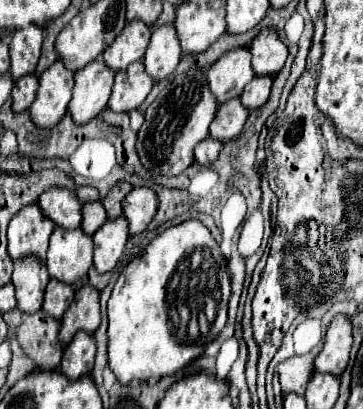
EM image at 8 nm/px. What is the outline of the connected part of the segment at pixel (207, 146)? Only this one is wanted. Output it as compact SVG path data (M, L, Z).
M207 137L195 147L195 161L199 165L211 165L217 159L219 151L221 151L221 143L215 141L213 137Z

